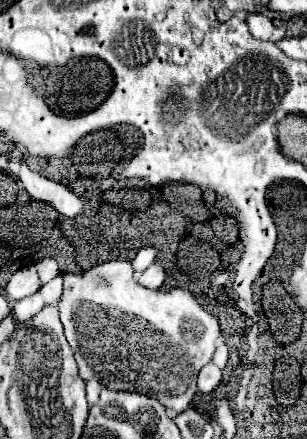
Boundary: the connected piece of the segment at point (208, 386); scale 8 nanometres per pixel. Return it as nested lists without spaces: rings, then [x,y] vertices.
[[[208,363],[200,369],[200,375],[198,375],[198,389],[202,393],[212,393],[214,387],[220,383],[222,379],[222,371],[220,367],[216,367],[214,363]]]

